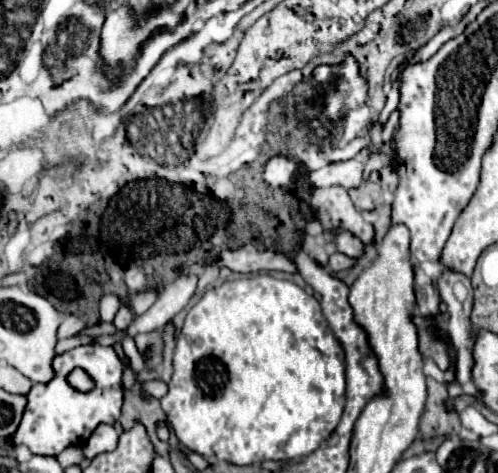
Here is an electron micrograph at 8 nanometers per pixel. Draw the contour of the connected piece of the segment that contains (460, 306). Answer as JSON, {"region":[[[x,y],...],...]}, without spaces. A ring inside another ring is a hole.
{"region":[[[443,270],[437,278],[437,290],[441,300],[447,304],[449,320],[443,322],[443,328],[449,332],[451,342],[457,350],[457,382],[465,384],[471,380],[471,366],[473,366],[473,326],[471,326],[471,306],[473,306],[473,286],[471,278]]]}

